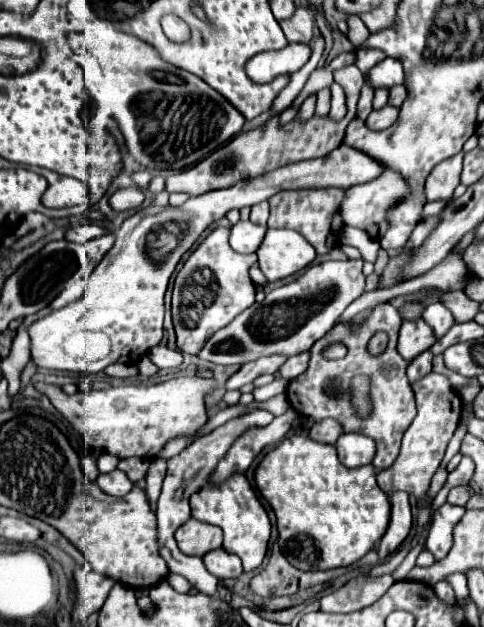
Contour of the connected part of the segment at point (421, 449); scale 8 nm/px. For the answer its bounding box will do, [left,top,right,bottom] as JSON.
[377,373,461,499]

